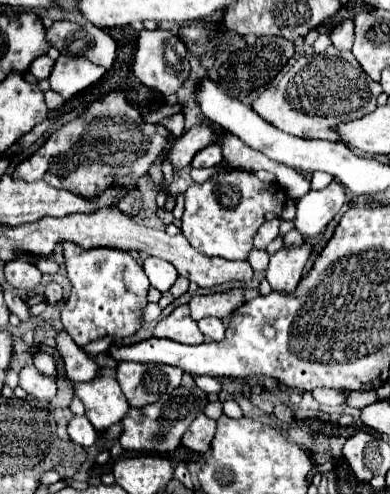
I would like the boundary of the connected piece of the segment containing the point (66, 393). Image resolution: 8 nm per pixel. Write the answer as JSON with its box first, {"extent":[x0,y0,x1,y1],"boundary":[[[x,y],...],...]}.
{"extent":[51,373,73,407],"boundary":[[[61,373],[57,377],[57,385],[59,385],[59,389],[57,389],[57,395],[53,397],[51,405],[53,407],[69,407],[71,399],[73,399],[73,383],[69,381],[69,377],[65,377],[65,373]]]}

